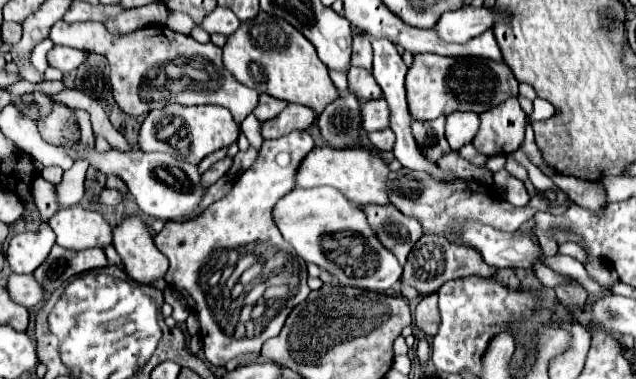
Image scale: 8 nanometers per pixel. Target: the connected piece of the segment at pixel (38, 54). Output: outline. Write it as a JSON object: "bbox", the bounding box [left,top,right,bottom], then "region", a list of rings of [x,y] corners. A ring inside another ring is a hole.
{"bbox":[29,39,53,71],"region":[[[45,39],[45,41],[41,41],[41,43],[37,43],[35,47],[33,47],[33,51],[29,53],[29,63],[37,69],[37,71],[45,71],[49,65],[47,65],[47,61],[45,61],[45,55],[47,55],[47,51],[53,47],[53,43],[49,41],[49,39]]]}

